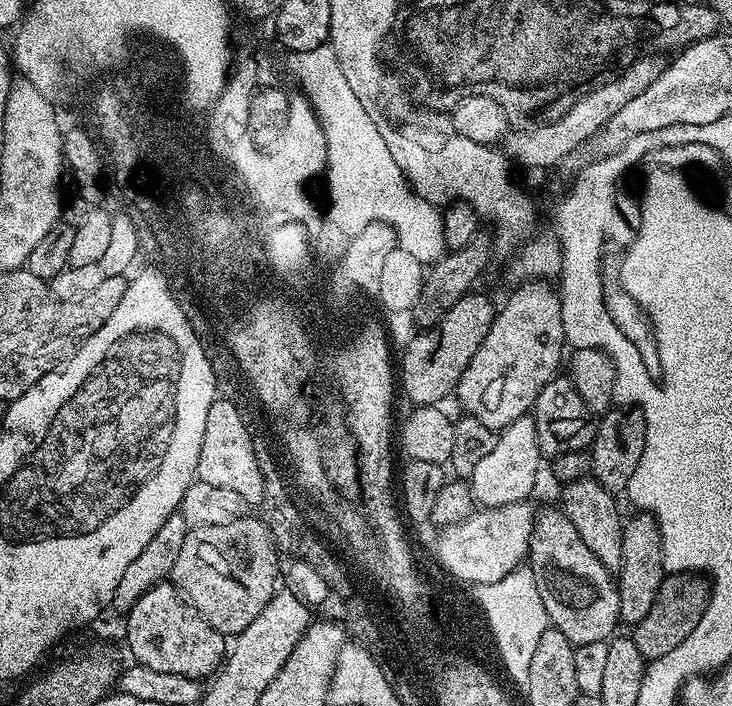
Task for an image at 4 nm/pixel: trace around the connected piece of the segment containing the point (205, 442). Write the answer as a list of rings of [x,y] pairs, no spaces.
[[[217,398],[206,414],[206,434],[202,434],[202,454],[198,458],[196,479],[210,482],[210,486],[223,486],[234,490],[244,499],[245,505],[260,506],[266,489],[266,476],[260,472],[255,451],[250,450],[250,428],[240,417],[240,412],[224,398]]]

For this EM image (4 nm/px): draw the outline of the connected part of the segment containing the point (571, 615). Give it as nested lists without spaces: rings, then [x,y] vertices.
[[[563,511],[539,513],[532,531],[530,575],[536,580],[536,589],[548,615],[549,625],[562,630],[562,634],[566,634],[572,645],[602,642],[617,631],[616,624],[620,620],[620,589],[617,581],[610,569],[596,557],[594,550],[590,550],[586,542],[582,542],[582,534],[574,530],[574,522],[570,522],[570,518]]]

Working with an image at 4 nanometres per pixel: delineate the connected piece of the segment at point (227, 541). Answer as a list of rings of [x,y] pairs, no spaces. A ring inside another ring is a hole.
[[[245,514],[234,522],[226,522],[226,526],[189,528],[170,577],[189,606],[226,638],[234,638],[246,630],[278,591],[277,545],[264,521],[251,520],[250,516]]]

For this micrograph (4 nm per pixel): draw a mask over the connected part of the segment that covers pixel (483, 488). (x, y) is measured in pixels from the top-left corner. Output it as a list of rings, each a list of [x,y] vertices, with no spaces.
[[[530,414],[520,416],[499,433],[494,450],[476,465],[470,478],[473,499],[484,508],[516,504],[527,499],[536,484],[540,463],[542,457],[537,442],[535,417]]]

